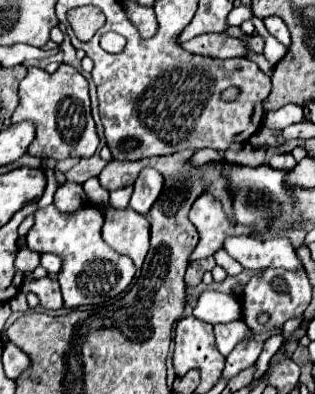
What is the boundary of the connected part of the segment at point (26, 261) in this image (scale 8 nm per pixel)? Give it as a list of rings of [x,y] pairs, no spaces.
[[[20,249],[16,255],[16,269],[20,269],[22,273],[30,273],[40,265],[40,255],[32,253],[30,249]]]

